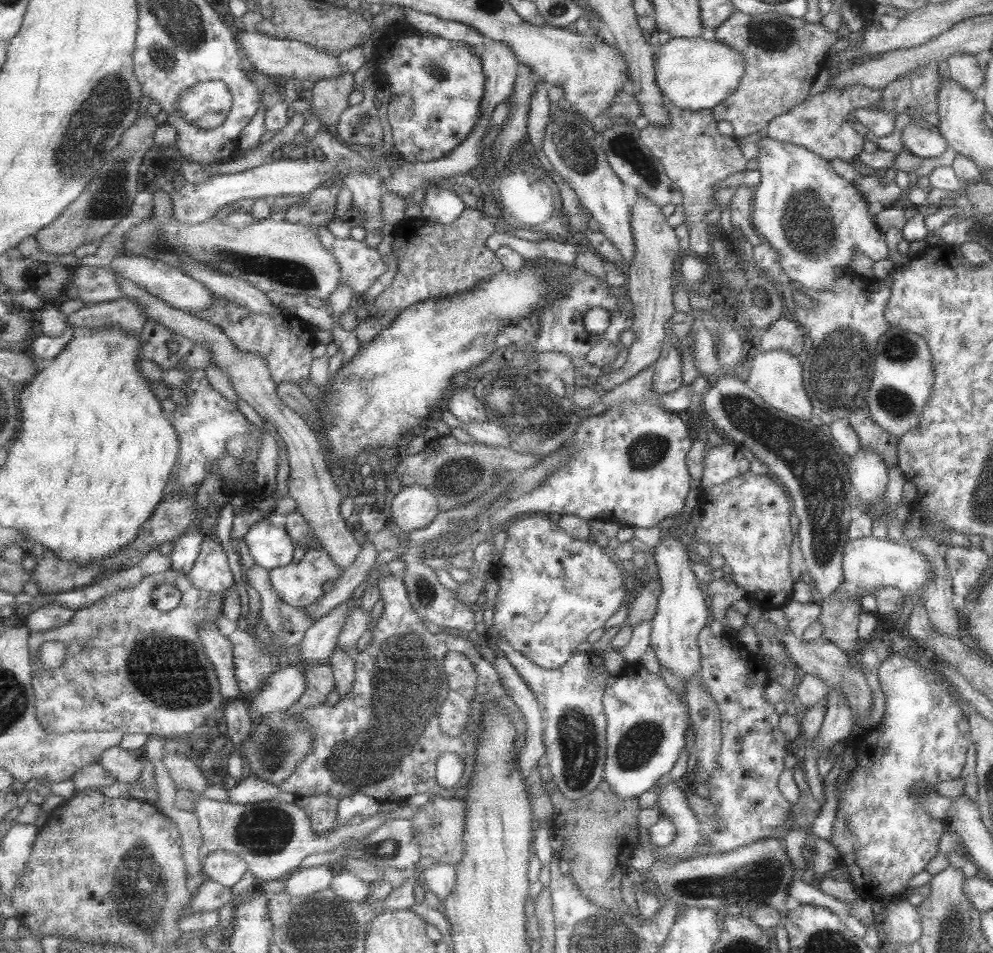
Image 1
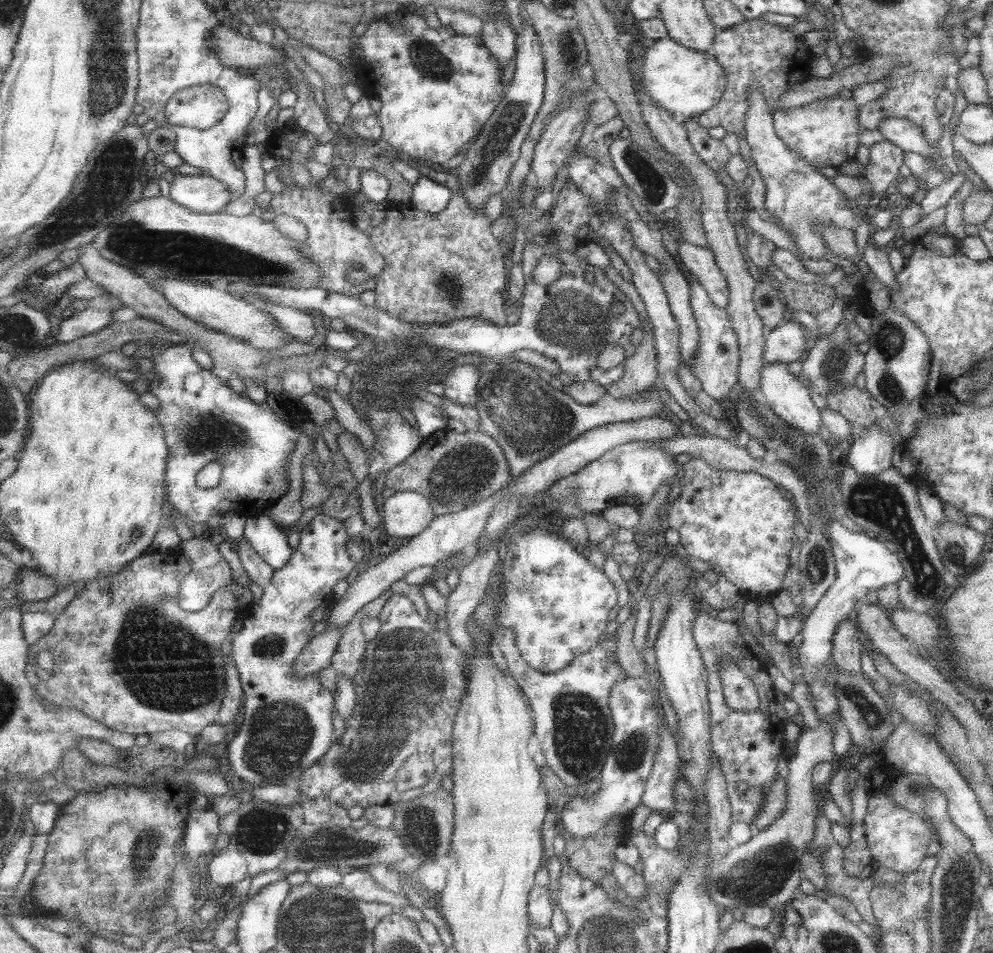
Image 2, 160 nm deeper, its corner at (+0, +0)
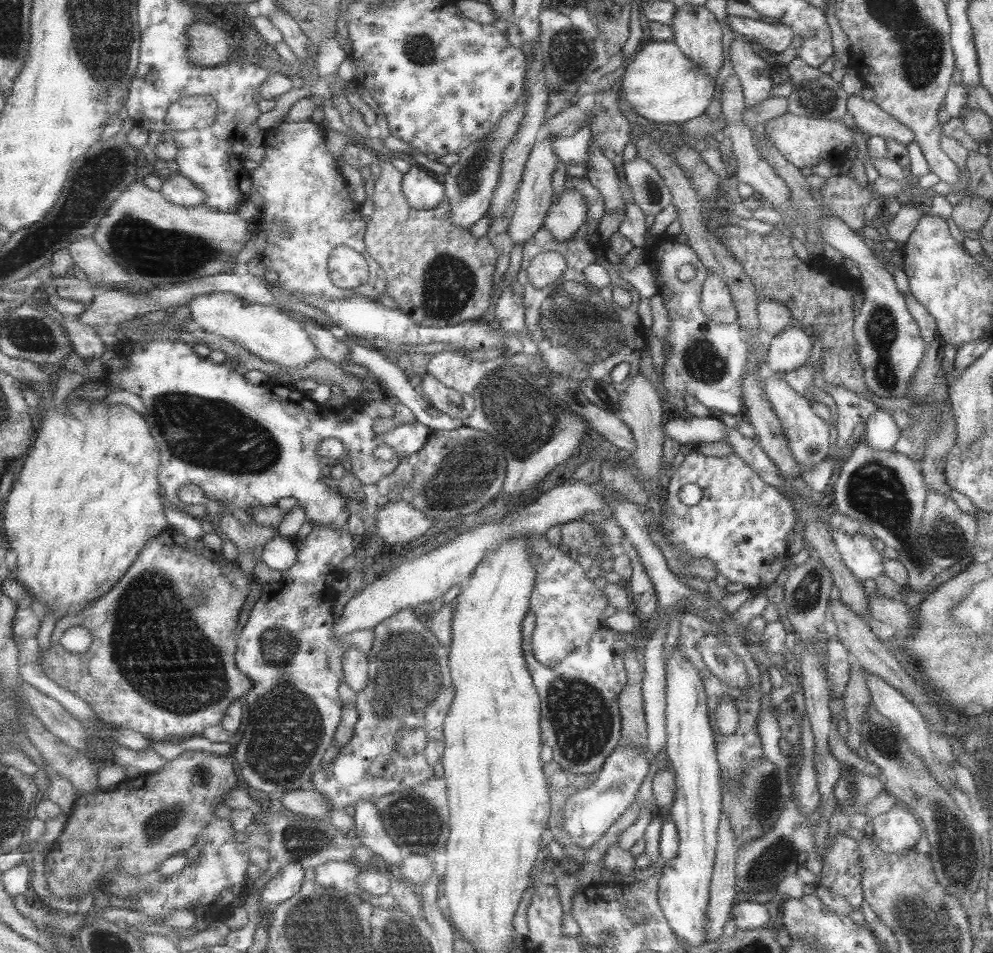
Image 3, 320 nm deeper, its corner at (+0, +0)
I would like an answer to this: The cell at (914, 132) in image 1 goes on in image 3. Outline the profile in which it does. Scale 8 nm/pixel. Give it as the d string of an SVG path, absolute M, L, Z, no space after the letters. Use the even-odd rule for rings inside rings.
M853 93L846 98L846 112L848 123L863 135L891 137L903 146L914 140L909 129L891 119L874 102L864 100L861 93Z

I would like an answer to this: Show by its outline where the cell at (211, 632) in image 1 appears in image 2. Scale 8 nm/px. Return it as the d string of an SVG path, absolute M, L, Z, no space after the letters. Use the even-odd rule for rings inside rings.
M230 653L226 655L226 677L228 689L222 702L217 724L231 726L231 724L240 722L245 696L242 682L239 680L238 670Z

